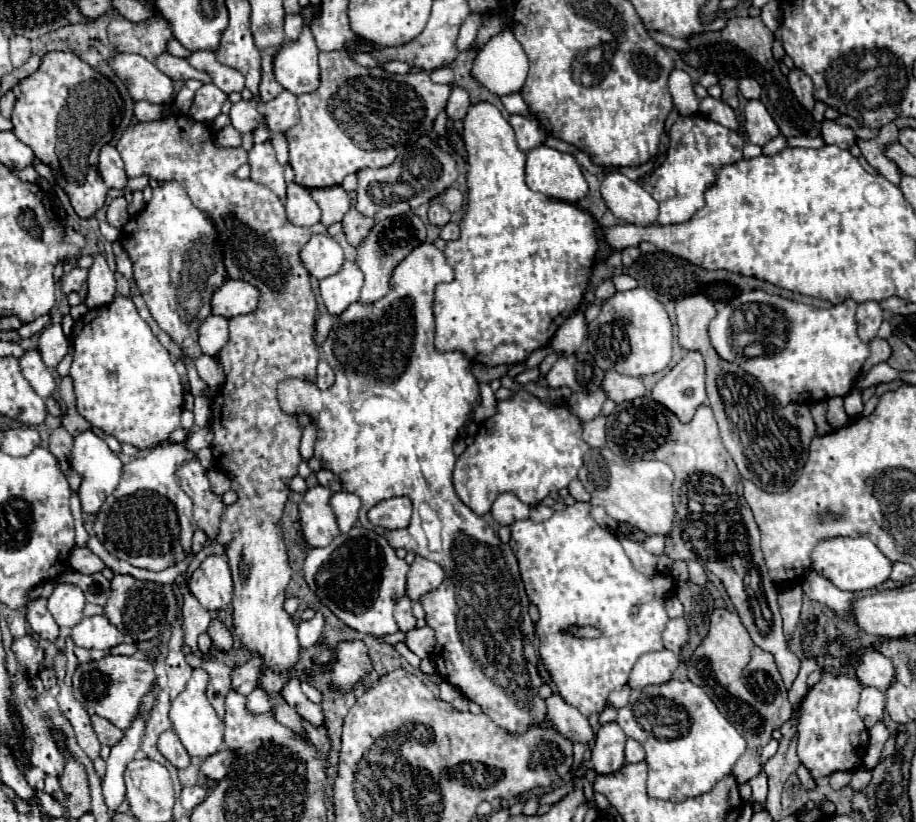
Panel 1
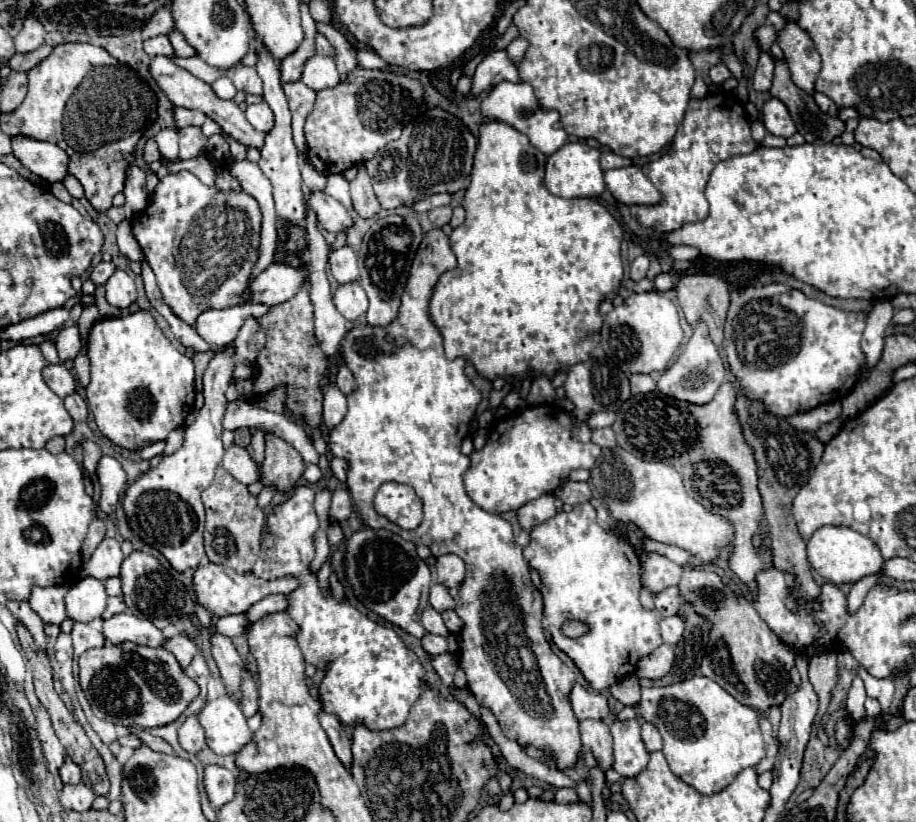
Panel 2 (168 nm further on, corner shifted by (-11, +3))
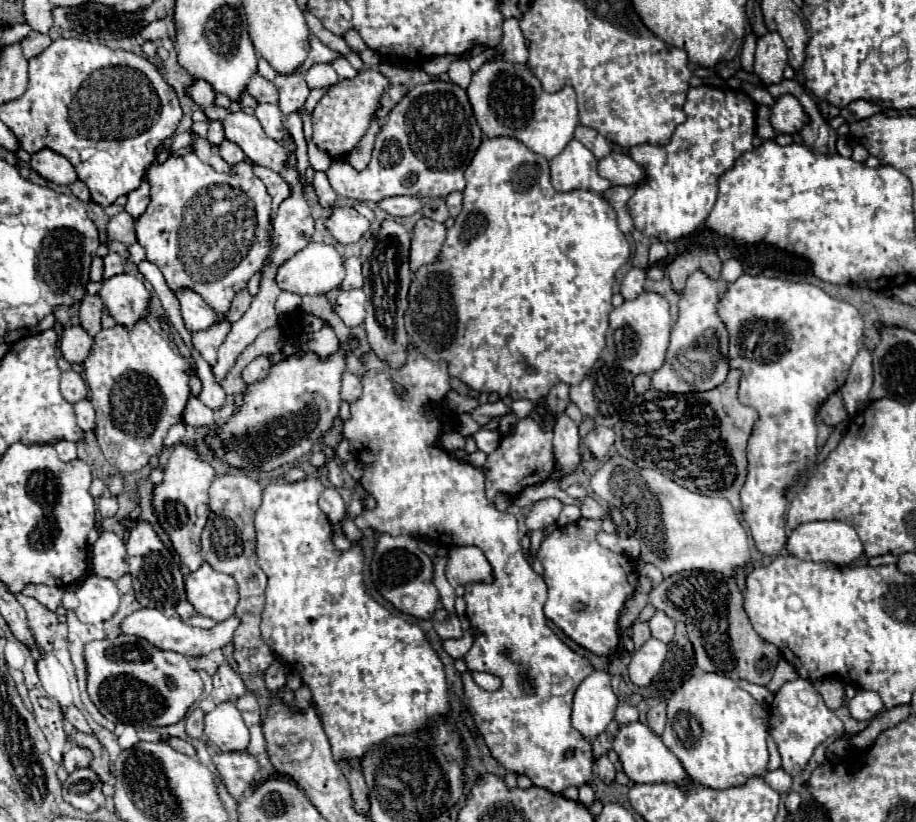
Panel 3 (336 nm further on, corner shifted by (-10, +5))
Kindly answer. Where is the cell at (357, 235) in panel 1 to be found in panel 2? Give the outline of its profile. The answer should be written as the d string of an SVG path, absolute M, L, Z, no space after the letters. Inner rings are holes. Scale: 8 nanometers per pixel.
M357 163L357 177L351 181L351 197L353 197L353 207L361 217L373 217L379 213L381 205L373 193L371 179L365 171L363 163Z

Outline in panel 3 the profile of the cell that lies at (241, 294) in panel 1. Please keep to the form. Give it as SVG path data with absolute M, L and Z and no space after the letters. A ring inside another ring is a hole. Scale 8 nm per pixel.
M310 241L300 253L296 253L288 261L284 261L284 265L278 267L274 281L276 281L276 285L282 291L296 293L296 295L330 293L330 291L338 289L340 283L342 283L342 279L344 279L344 265L342 265L342 261L344 259L338 255L338 251L332 245Z

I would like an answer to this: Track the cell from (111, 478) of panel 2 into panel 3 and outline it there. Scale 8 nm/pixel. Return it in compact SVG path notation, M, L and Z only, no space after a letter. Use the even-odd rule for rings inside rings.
M98 499L98 511L102 517L114 517L118 511L116 499Z

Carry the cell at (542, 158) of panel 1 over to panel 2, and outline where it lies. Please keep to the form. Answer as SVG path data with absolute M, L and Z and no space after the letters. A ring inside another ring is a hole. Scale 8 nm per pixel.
M565 143L557 153L553 153L547 159L545 169L545 185L553 195L559 197L599 197L599 193L605 191L603 171L599 167L601 151L595 147L589 147L587 143Z

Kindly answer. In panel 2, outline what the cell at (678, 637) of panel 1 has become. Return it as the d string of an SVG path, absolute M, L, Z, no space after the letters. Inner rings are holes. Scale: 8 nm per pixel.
M675 615L675 617L667 617L667 619L661 619L661 637L665 643L669 645L675 645L681 637L683 637L683 629L685 629L685 623Z

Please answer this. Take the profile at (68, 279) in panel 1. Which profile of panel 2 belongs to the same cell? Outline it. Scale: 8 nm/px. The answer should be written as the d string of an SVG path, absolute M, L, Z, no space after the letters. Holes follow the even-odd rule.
M101 261L97 267L93 267L93 271L91 271L89 277L91 277L97 285L105 285L105 281L113 275L113 271L115 271L115 265L113 265L113 263Z

